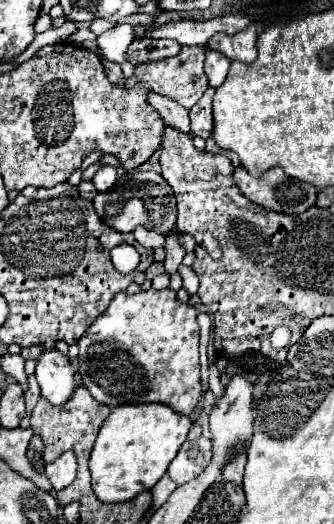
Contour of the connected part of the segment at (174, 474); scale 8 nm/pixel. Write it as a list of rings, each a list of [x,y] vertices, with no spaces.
[[[200,436],[192,442],[182,444],[180,452],[176,454],[176,458],[168,468],[168,474],[178,486],[182,486],[192,478],[200,476],[200,472],[204,472],[210,460],[212,460],[212,440],[206,436]]]

